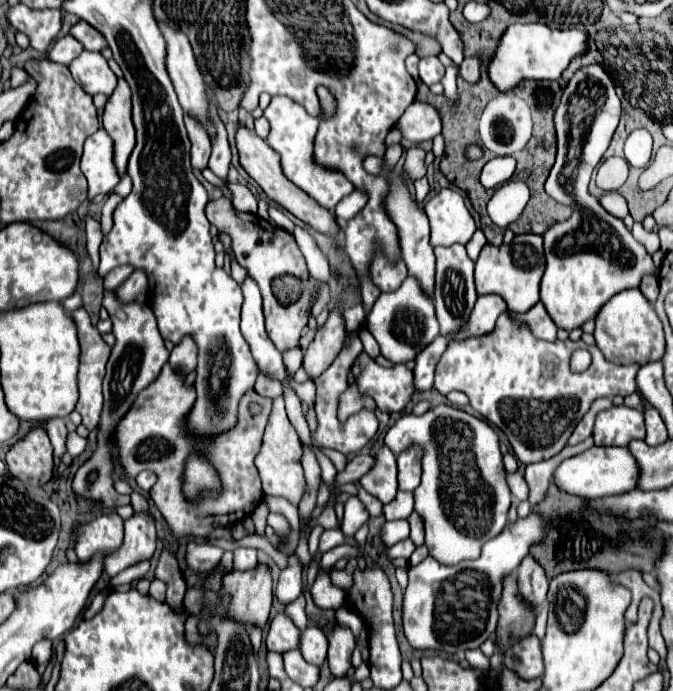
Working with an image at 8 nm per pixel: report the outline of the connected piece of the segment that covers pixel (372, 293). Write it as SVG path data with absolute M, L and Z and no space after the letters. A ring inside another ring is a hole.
M359 278L359 282L361 282L361 296L363 296L363 310L365 310L365 314L369 314L371 306L375 304L375 300L381 292L375 286L371 286L371 282L367 278Z

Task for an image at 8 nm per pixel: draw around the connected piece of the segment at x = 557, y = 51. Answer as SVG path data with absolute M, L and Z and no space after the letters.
M513 24L505 30L495 58L489 66L489 76L499 90L513 88L523 78L557 80L569 62L587 52L587 34L581 30L551 30L545 24Z

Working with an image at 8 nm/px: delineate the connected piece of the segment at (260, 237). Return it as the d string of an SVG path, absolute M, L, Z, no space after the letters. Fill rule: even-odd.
M221 196L207 204L207 220L219 230L219 234L227 234L231 238L231 248L237 262L257 282L263 296L265 330L275 348L283 352L297 346L301 330L307 326L307 318L315 302L317 280L309 276L305 258L299 252L295 238L289 232L271 226L257 214L235 210L227 196Z

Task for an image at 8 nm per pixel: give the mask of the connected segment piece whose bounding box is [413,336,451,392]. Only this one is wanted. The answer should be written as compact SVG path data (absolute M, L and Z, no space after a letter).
M437 336L425 350L421 350L415 358L415 368L413 368L413 376L415 376L415 390L417 392L427 392L433 388L433 370L437 360L441 358L441 354L447 348L447 342L451 340L451 336L443 338Z

